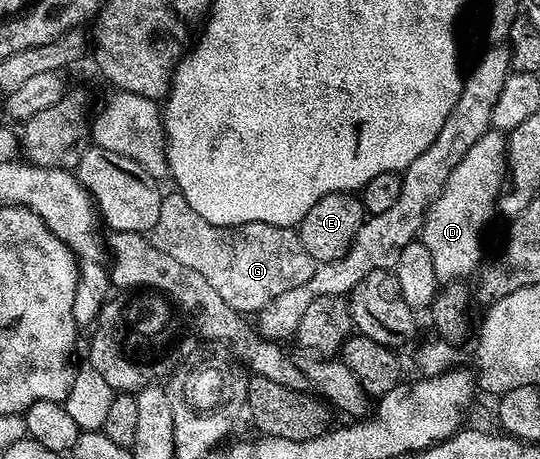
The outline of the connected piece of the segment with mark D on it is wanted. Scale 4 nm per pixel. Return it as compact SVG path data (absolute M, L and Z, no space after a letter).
M488 130L461 158L461 162L453 168L448 176L443 191L428 208L424 216L421 231L421 241L425 248L429 248L429 256L433 256L433 268L437 272L440 283L467 280L484 265L483 259L483 233L491 222L491 217L496 217L497 203L503 187L507 181L507 140L502 131Z

